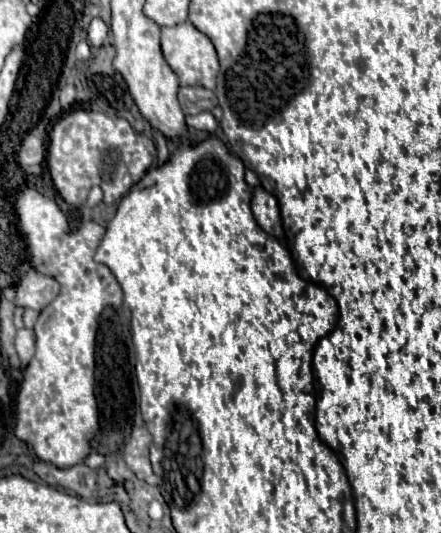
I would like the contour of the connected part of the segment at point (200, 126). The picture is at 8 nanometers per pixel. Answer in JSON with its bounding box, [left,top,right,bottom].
[187,112,219,134]

